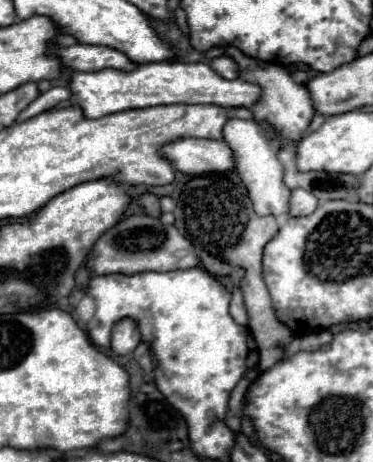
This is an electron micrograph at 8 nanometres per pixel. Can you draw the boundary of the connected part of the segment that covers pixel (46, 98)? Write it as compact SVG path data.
M53 87L53 89L45 91L43 95L39 95L39 97L19 115L17 121L23 123L23 121L27 121L27 119L31 119L31 117L35 117L35 115L39 115L39 113L43 113L43 111L49 111L49 109L57 107L57 103L61 103L61 101L65 101L65 99L69 99L69 97L73 97L73 93L71 93L67 87Z

